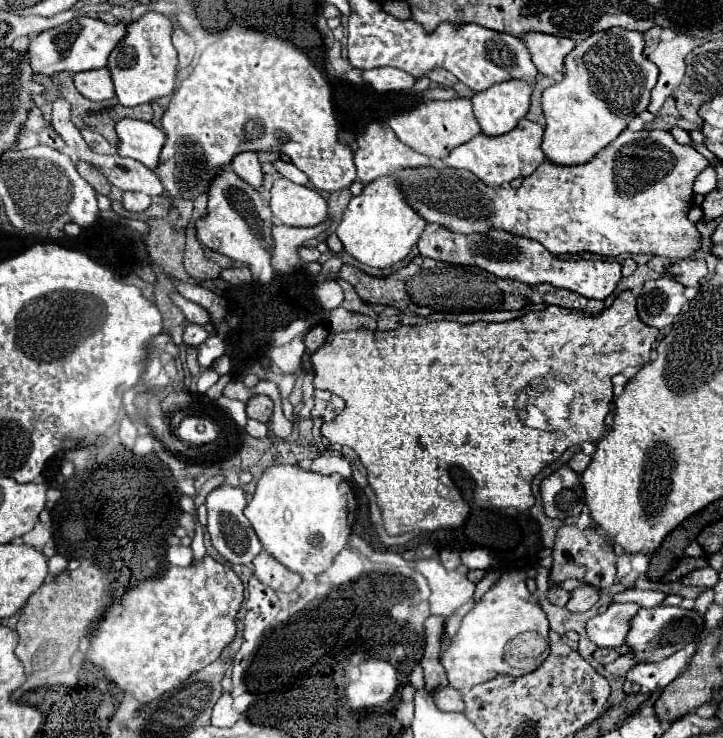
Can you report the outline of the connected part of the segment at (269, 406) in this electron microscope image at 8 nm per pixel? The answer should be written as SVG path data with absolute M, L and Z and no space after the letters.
M254 395L248 405L246 405L246 413L250 419L256 419L256 421L262 421L262 423L268 423L270 417L272 417L272 409L274 409L274 403L268 395Z

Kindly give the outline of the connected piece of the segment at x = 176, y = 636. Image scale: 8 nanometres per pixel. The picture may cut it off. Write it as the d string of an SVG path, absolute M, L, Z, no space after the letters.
M204 555L204 559L194 561L188 567L168 567L162 577L140 581L138 587L128 589L120 599L108 605L90 637L86 659L100 667L104 675L110 677L122 691L132 693L140 703L150 703L162 693L176 689L176 685L182 685L182 681L190 675L220 657L222 649L232 643L236 635L234 619L242 601L244 585L240 577L230 567L214 561L210 555Z

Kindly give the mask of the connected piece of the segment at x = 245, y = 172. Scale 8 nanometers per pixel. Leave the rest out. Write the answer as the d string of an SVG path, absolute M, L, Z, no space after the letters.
M252 151L238 153L238 155L232 159L230 167L232 167L246 183L250 183L252 187L256 187L256 189L262 187L262 177L264 177L264 173L262 173L262 169L260 169L260 161L258 161L256 153L252 153Z

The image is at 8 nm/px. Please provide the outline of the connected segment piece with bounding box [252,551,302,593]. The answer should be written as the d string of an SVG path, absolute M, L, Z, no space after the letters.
M260 551L256 557L254 557L254 575L268 587L272 587L274 591L284 591L284 593L290 593L294 591L302 577L290 569L286 569L284 565L280 565L270 553L266 551Z

